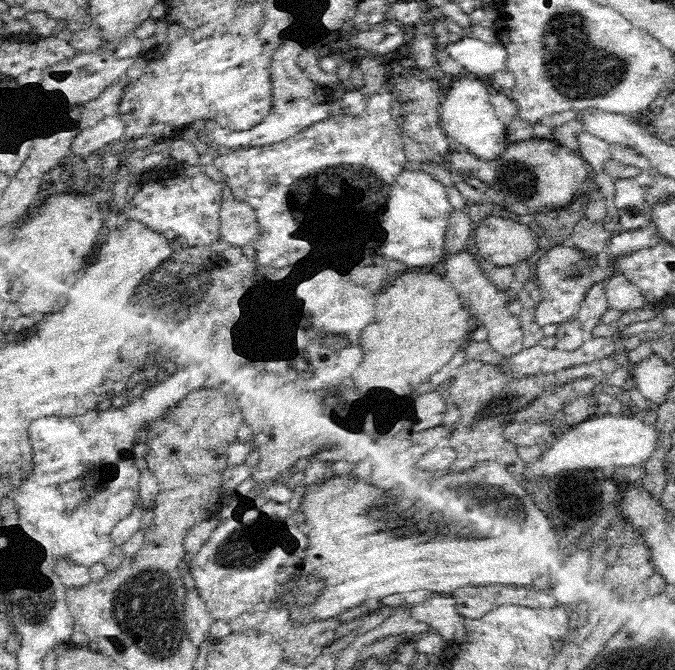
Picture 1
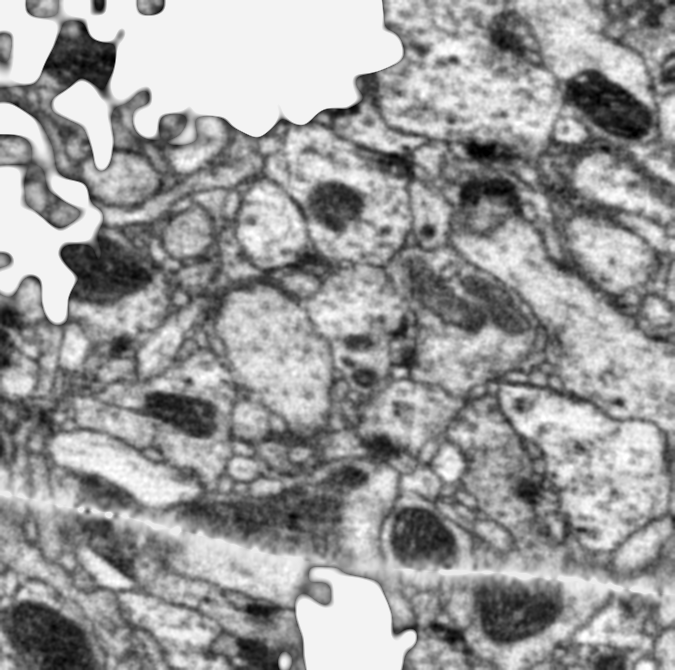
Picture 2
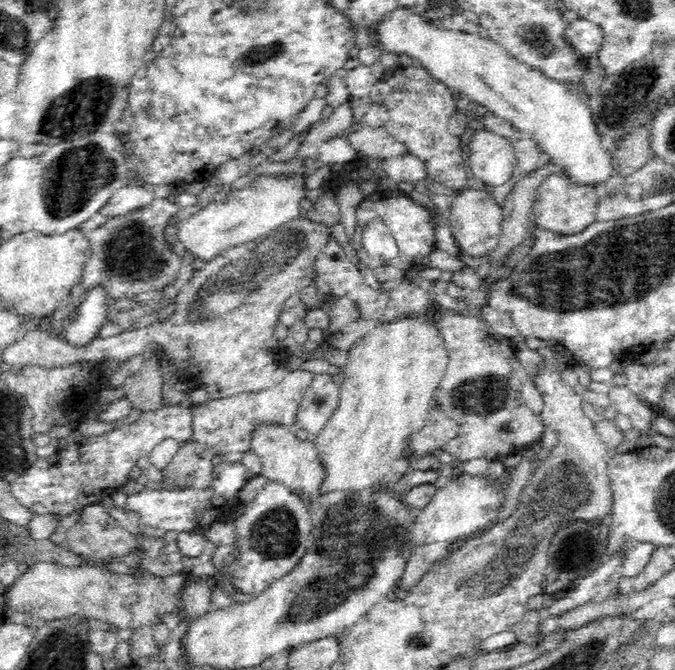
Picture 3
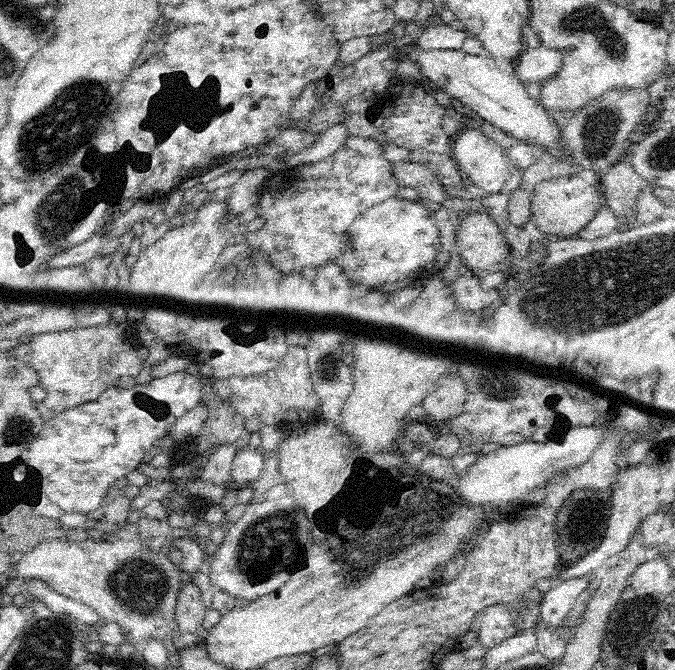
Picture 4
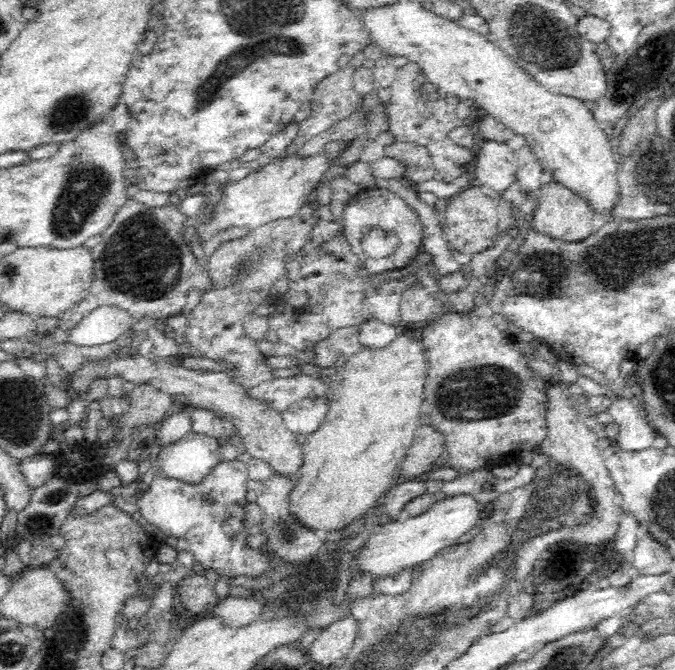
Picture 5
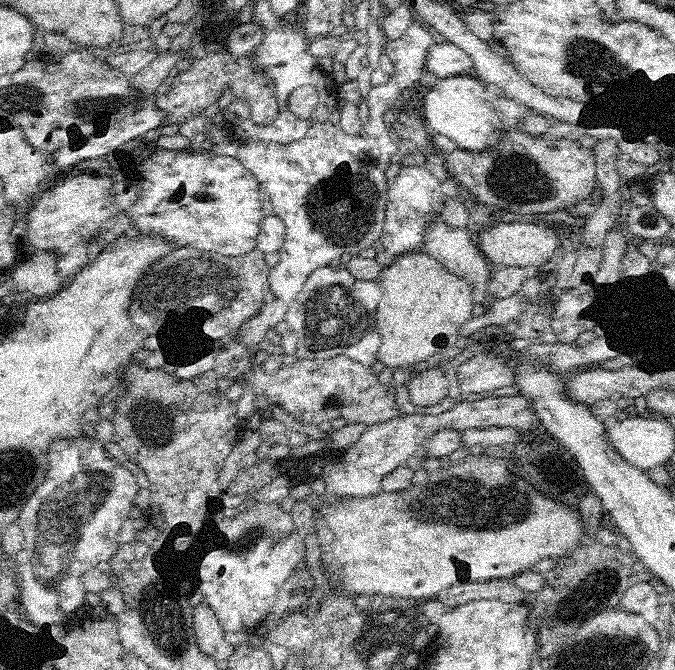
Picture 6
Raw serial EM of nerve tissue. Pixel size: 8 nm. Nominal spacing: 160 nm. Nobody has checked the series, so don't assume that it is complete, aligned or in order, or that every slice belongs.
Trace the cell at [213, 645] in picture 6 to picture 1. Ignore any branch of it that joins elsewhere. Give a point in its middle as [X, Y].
[198, 617]

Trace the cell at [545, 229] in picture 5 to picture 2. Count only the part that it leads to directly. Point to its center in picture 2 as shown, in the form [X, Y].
[122, 179]

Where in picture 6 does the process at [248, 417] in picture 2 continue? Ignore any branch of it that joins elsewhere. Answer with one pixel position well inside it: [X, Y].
[427, 388]

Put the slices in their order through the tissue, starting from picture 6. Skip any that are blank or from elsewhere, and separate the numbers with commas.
6, 1, 2, 4, 3, 5

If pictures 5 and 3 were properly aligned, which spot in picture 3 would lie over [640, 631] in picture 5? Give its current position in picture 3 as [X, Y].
[652, 633]

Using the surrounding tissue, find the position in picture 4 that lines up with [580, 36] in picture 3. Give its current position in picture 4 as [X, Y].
[557, 53]

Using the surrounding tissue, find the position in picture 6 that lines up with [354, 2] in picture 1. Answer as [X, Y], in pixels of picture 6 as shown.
[352, 6]

